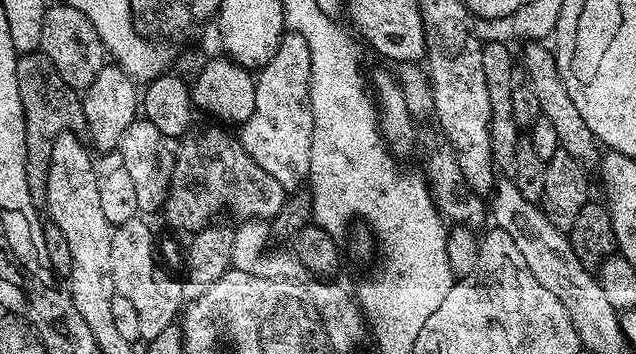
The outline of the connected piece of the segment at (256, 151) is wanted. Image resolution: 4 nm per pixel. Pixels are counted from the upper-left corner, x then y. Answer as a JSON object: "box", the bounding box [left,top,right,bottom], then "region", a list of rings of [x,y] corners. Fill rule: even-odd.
{"box":[238,31,313,190],"region":[[[285,31],[273,58],[258,69],[256,105],[252,116],[241,125],[238,139],[262,170],[277,178],[286,190],[299,190],[308,183],[309,150],[313,146],[313,110],[309,106],[309,42],[301,34]]]}

